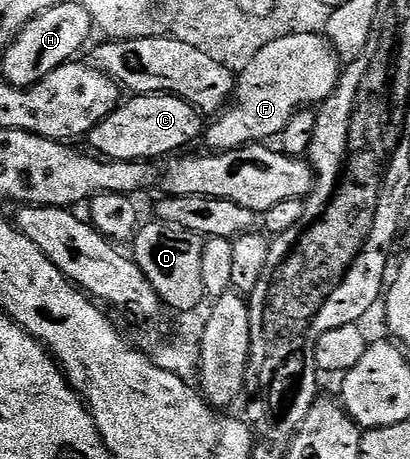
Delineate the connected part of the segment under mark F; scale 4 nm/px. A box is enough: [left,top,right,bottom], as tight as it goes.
[204,33,340,152]

